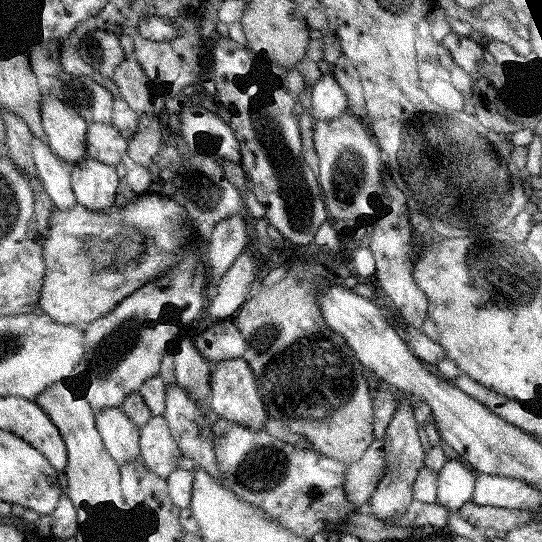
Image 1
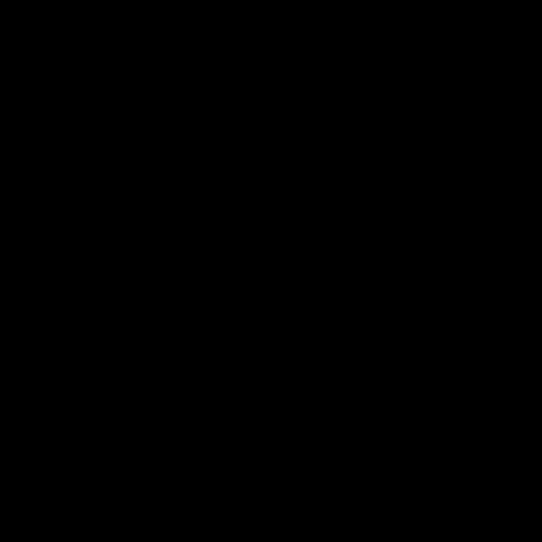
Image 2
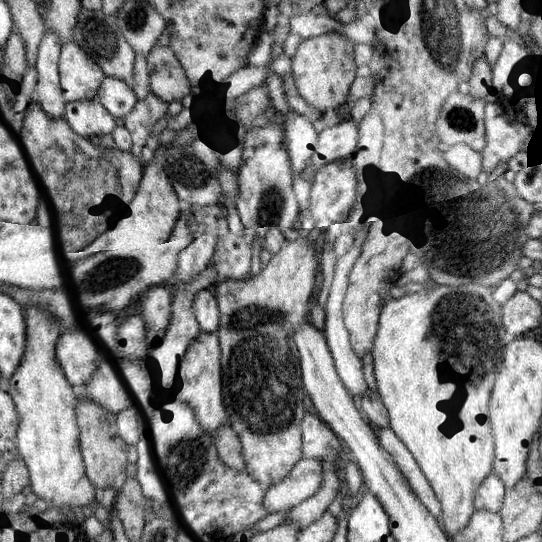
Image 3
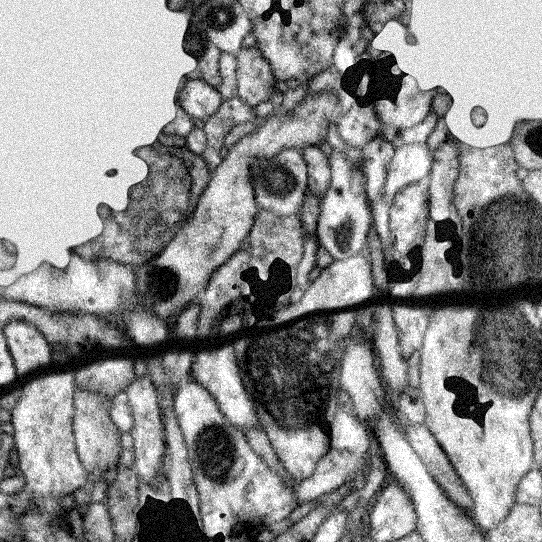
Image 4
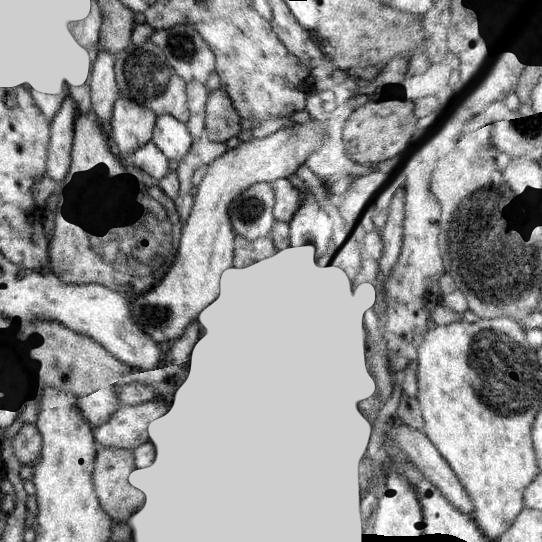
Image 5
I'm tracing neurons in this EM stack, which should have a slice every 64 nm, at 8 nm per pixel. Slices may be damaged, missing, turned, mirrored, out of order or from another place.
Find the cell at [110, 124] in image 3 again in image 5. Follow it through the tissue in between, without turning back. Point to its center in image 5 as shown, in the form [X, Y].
[151, 161]

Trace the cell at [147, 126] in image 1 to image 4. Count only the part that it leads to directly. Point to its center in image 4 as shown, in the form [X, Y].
[236, 112]

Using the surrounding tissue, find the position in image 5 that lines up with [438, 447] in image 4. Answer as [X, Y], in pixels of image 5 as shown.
[440, 456]

